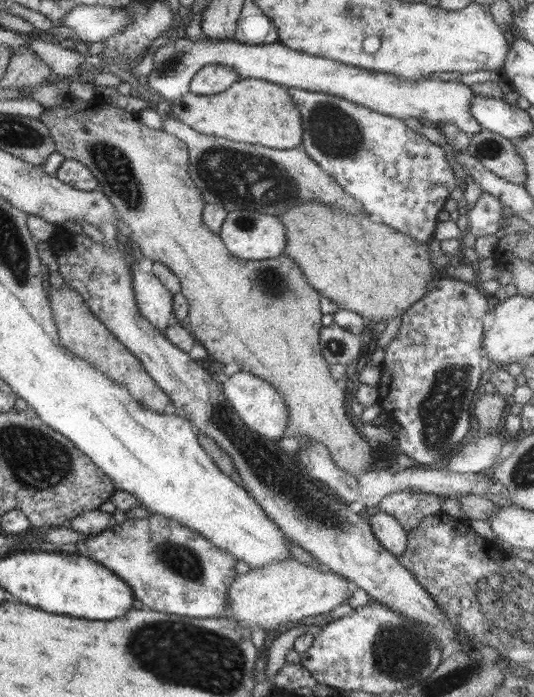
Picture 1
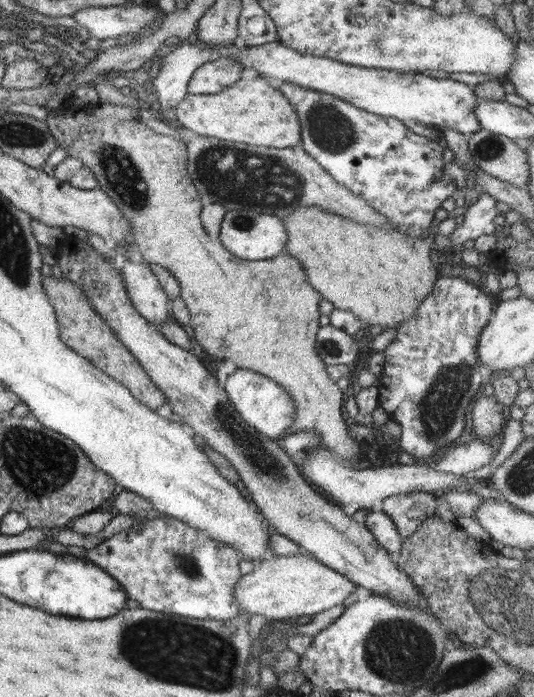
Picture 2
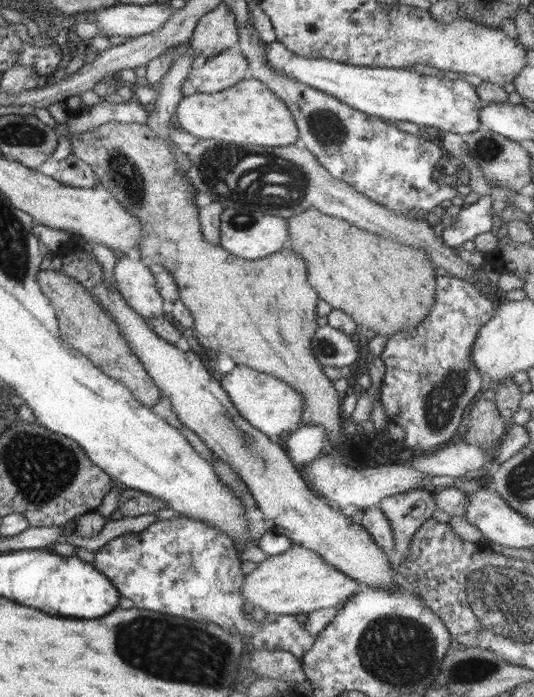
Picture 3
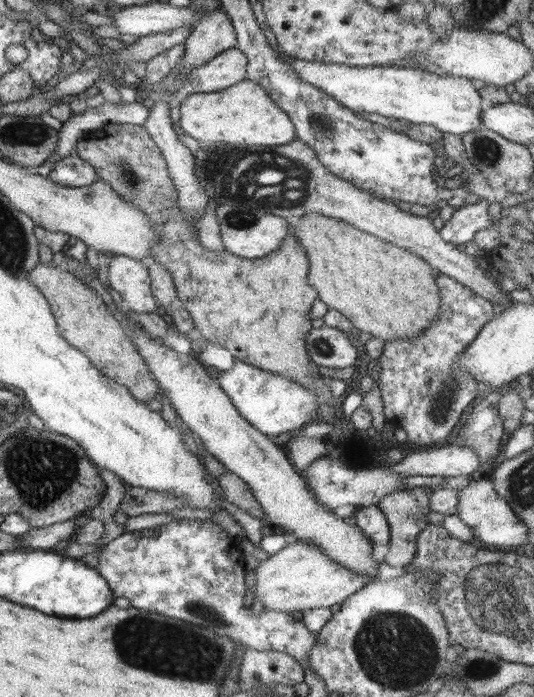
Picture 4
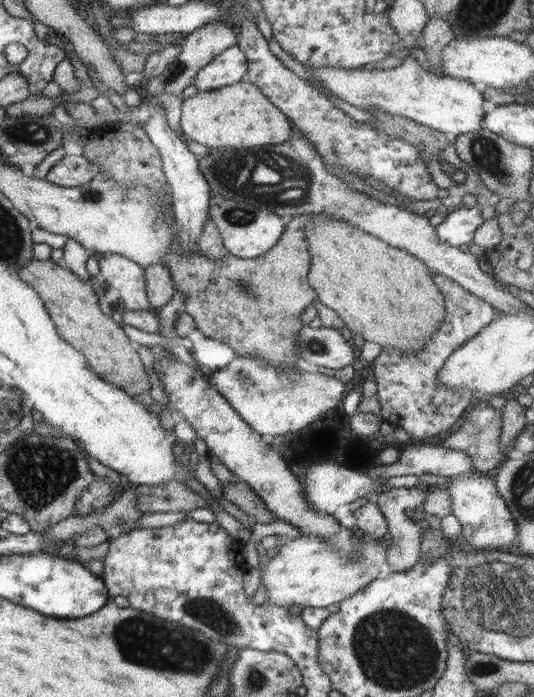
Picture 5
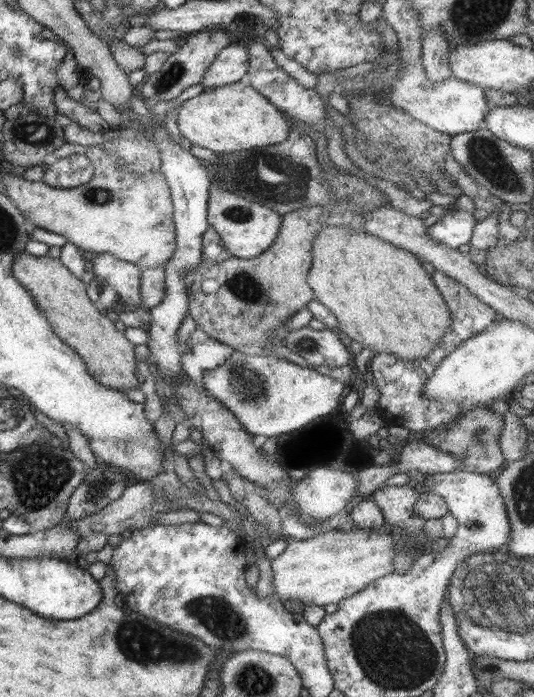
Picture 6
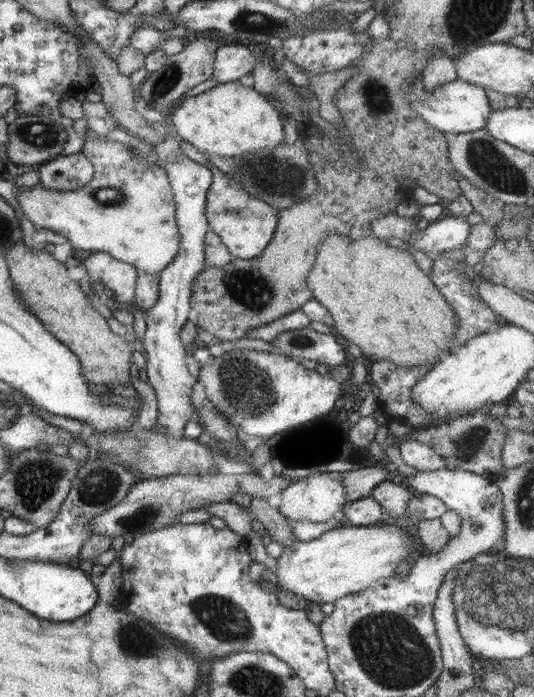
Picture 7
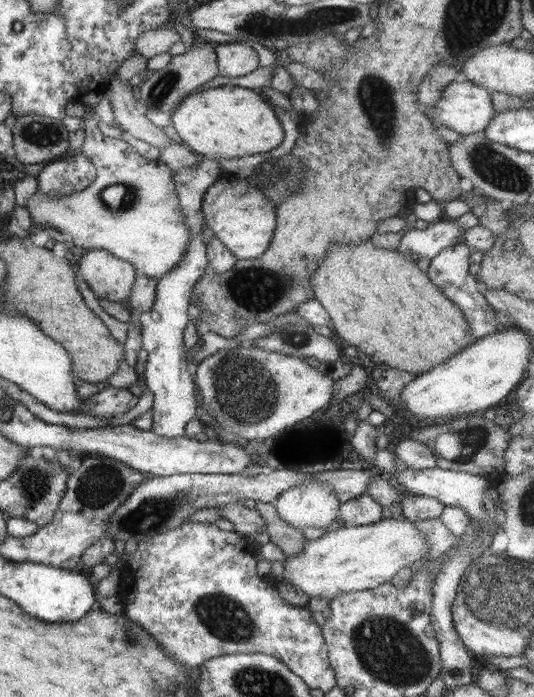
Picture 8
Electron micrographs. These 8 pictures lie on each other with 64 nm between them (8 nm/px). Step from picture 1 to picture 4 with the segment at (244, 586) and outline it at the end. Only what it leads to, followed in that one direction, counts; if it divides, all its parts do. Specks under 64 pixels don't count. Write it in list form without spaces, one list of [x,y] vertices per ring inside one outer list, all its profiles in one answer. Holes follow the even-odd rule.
[[[291,535],[287,544],[268,559],[259,561],[253,570],[256,572],[254,596],[265,608],[276,612],[292,613],[296,610],[314,610],[314,608],[330,608],[334,604],[342,604],[350,595],[359,591],[368,583],[368,578],[360,576],[354,570],[330,560],[318,546],[308,544],[304,540]]]

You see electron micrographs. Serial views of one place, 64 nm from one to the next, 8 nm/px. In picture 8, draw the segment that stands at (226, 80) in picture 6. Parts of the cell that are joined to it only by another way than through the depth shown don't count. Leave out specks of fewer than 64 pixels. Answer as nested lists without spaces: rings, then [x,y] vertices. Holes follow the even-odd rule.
[[[242,42],[214,44],[219,76],[246,76],[260,67],[260,57]]]

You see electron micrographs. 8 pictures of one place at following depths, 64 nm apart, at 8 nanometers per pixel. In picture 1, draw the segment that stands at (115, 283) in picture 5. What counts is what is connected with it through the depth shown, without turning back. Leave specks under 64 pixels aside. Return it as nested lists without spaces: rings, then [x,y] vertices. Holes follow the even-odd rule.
[[[137,263],[130,269],[132,269],[136,306],[140,314],[160,332],[164,332],[170,326],[173,317],[172,292],[168,291],[154,273],[140,270]]]

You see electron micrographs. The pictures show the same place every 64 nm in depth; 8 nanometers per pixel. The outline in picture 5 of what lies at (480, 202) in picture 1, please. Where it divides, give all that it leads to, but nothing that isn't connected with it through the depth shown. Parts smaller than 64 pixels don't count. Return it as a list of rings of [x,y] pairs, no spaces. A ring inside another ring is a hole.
[[[474,202],[472,207],[460,206],[451,209],[444,221],[435,227],[437,236],[450,246],[465,248],[469,246],[478,231],[486,222],[482,217],[484,206]]]

